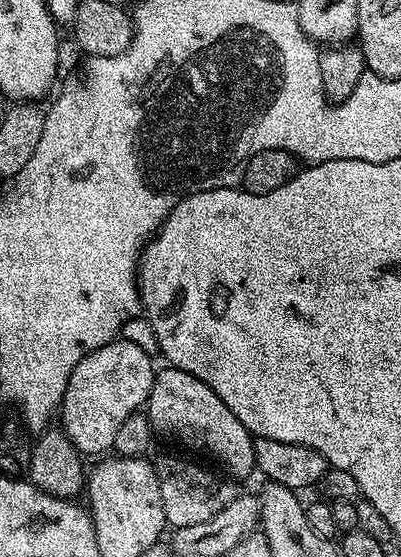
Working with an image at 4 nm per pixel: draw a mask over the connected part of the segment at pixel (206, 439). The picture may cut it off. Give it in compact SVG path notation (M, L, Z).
M174 368L160 369L153 380L145 413L156 435L176 438L181 445L200 450L223 462L224 468L232 474L232 479L247 478L256 473L255 438L247 431L245 424L241 424L241 420L237 420L237 416L225 408L221 396L217 396L209 384L201 384L197 376L189 376L189 372Z

